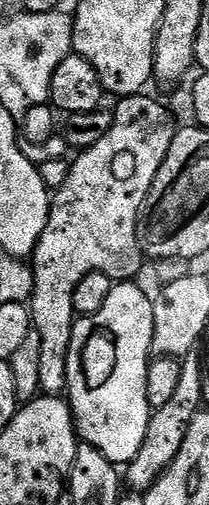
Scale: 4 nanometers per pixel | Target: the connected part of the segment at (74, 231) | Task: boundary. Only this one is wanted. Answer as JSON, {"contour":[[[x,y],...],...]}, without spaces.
{"contour":[[[140,92],[114,103],[116,106],[113,106],[109,132],[105,132],[105,137],[97,140],[97,144],[82,151],[76,157],[79,159],[71,162],[71,171],[65,184],[54,191],[49,220],[33,255],[35,287],[29,303],[32,327],[37,336],[41,336],[39,388],[44,395],[59,396],[67,389],[69,344],[73,340],[73,326],[77,321],[73,308],[73,292],[77,292],[77,284],[81,284],[89,272],[108,274],[112,280],[135,280],[145,263],[143,249],[139,247],[139,215],[143,213],[147,193],[151,191],[153,180],[173,144],[177,129],[174,116],[157,99],[147,96]]]}

